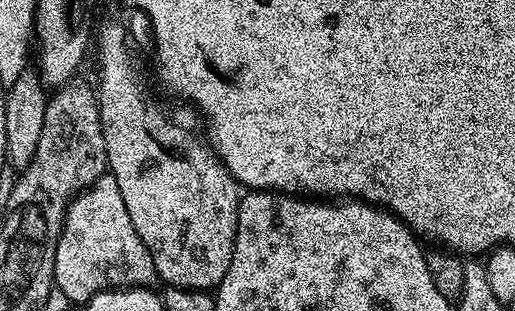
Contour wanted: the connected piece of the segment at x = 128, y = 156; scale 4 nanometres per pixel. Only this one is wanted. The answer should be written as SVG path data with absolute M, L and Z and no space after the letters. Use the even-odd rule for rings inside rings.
M116 20L106 21L97 32L95 29L94 56L96 52L96 64L100 67L100 125L106 142L108 172L118 182L118 191L122 193L122 202L126 202L130 222L134 222L134 230L138 230L138 238L142 238L154 262L157 277L174 288L189 288L195 292L215 290L222 278L226 278L226 270L230 270L241 185L224 169L215 152L201 137L200 141L190 129L175 124L148 97L148 88L136 65L136 56L127 44L128 36Z

